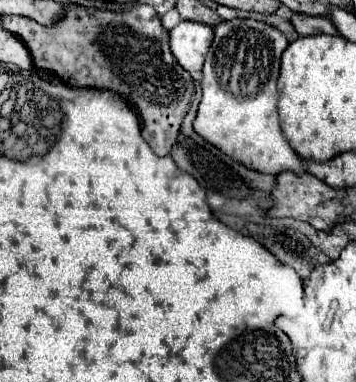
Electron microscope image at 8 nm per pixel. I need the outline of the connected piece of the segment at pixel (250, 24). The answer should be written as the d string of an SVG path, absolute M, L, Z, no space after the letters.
M231 19L215 27L215 39L203 65L203 99L193 123L195 131L235 161L261 171L305 173L305 161L283 135L277 113L277 79L281 55L289 41L285 33L257 19Z

